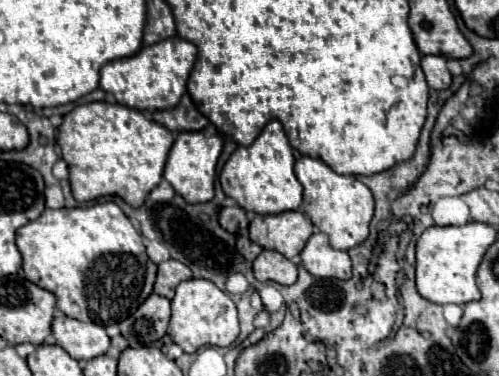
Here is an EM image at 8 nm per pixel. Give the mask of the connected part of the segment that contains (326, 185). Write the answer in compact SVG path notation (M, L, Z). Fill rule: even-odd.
M300 156L294 164L294 172L300 184L304 186L302 212L312 220L312 224L320 232L328 234L332 248L350 250L360 246L370 234L370 220L374 216L372 192L356 176L336 174L318 158Z

